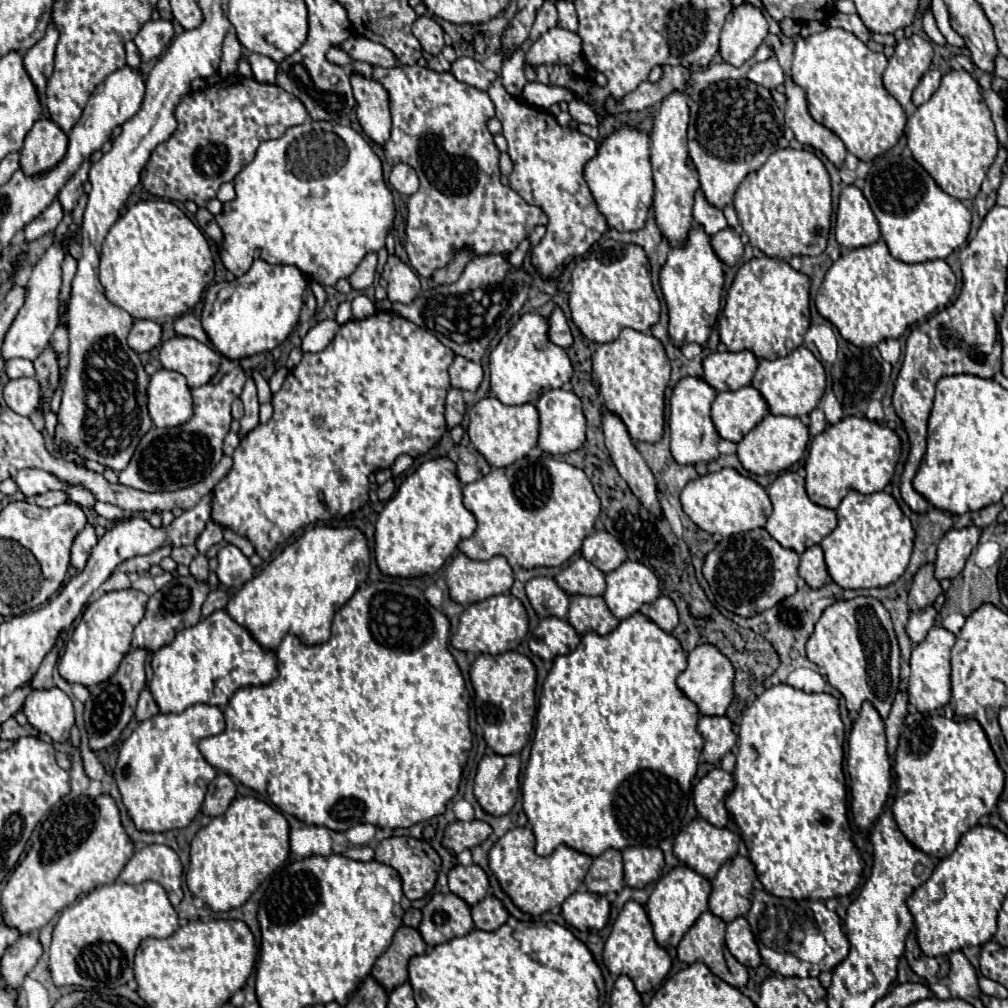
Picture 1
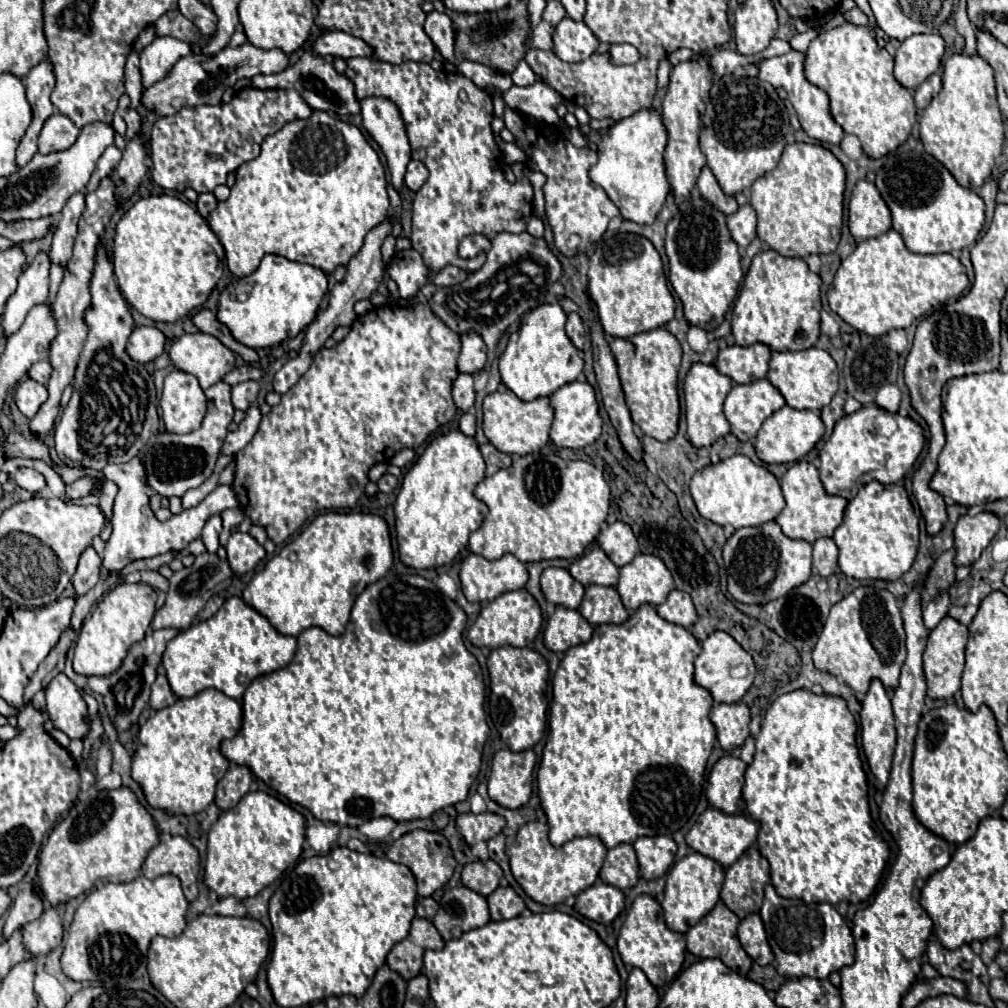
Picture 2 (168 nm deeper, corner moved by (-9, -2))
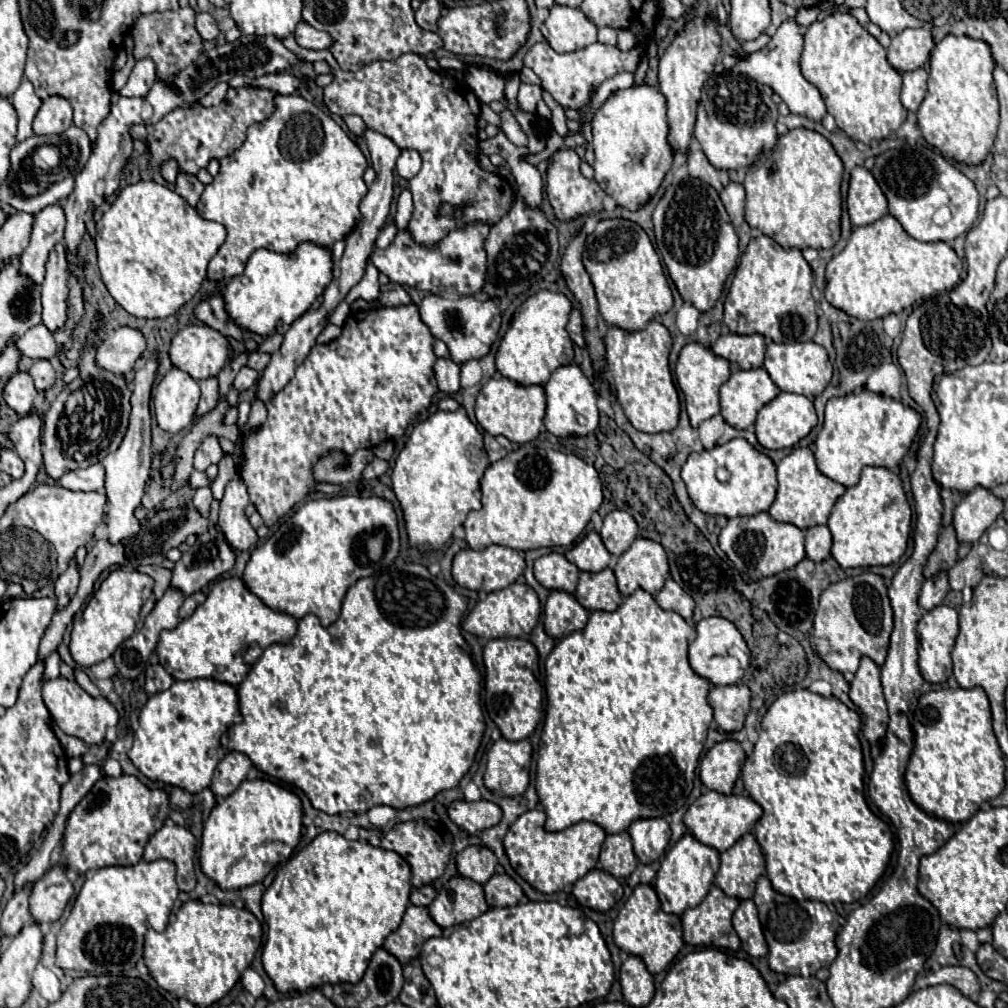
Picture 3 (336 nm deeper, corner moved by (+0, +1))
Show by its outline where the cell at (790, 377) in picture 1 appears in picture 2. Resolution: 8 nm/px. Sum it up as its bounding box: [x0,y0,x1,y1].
[768,348,838,412]

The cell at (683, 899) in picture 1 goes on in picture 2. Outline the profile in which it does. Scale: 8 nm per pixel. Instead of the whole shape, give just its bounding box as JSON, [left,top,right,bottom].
[662,852,724,934]

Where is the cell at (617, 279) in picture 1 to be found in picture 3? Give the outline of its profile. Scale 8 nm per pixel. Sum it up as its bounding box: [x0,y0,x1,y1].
[583,221,673,331]

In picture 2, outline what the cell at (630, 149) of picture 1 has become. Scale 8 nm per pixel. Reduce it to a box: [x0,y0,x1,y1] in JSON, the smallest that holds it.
[590,108,670,224]

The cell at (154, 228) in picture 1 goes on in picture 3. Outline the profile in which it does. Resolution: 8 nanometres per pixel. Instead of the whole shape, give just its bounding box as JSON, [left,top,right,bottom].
[97,181,225,319]

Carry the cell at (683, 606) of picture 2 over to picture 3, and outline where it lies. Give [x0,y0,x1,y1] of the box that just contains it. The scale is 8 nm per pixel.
[655,579,695,623]

